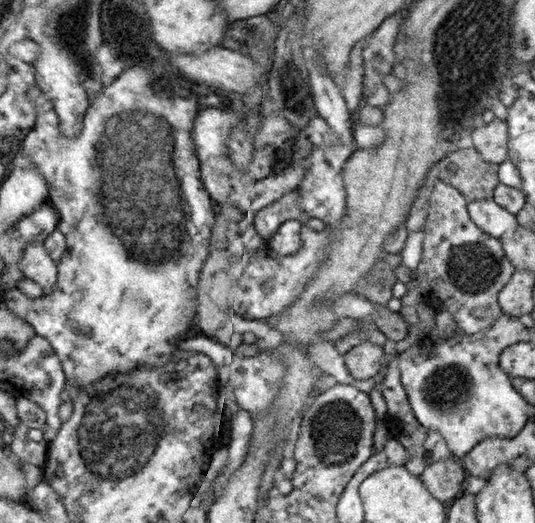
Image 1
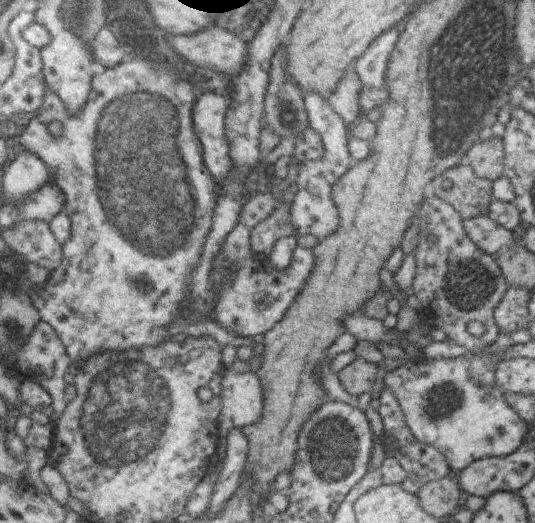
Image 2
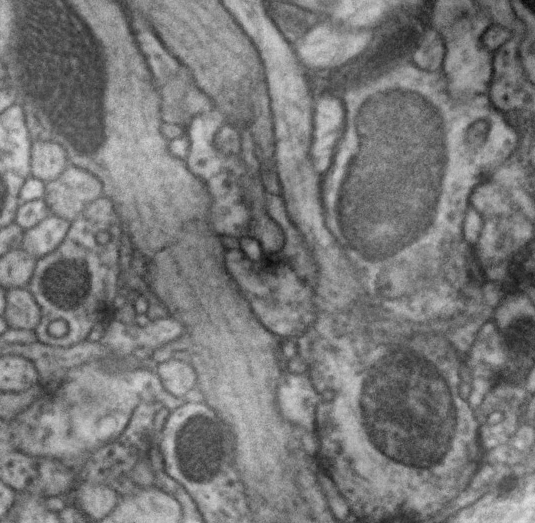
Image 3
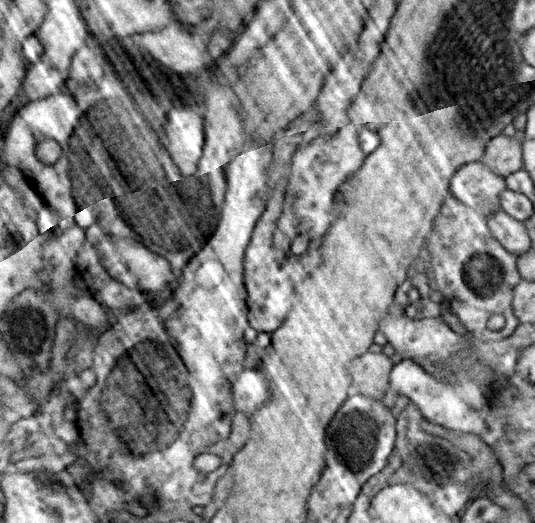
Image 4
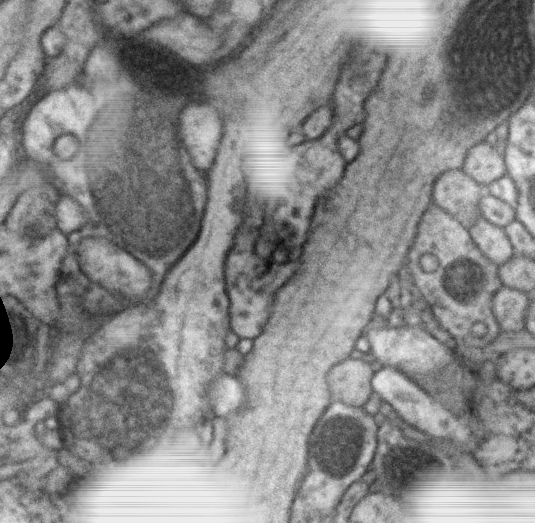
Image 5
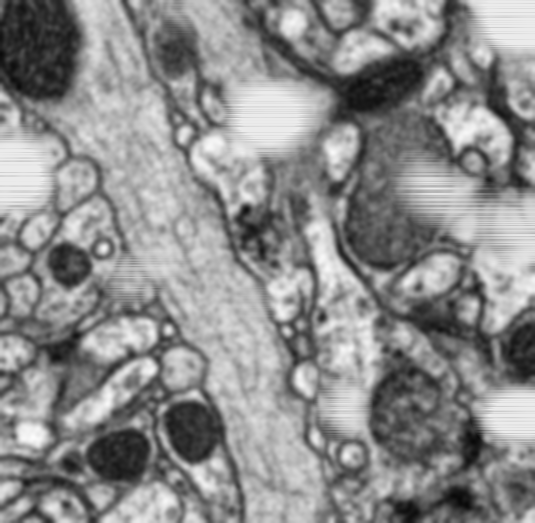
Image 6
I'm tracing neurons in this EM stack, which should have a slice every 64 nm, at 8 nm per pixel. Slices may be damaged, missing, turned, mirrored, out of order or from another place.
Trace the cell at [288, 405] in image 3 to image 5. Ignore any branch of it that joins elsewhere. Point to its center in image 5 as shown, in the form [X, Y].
[226, 395]

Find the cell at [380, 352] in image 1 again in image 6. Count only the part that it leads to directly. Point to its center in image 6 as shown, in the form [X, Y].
[180, 368]

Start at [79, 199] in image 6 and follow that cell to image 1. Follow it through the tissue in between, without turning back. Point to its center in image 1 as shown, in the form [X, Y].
[466, 170]

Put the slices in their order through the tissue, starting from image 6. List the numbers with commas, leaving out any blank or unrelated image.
6, 5, 4, 3, 2, 1

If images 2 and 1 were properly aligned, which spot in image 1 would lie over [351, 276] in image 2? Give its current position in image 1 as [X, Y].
[355, 260]

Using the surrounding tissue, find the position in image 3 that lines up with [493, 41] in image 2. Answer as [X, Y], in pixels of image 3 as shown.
[41, 41]

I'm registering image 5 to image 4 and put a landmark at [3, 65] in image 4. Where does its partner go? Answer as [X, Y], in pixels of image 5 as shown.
[21, 58]

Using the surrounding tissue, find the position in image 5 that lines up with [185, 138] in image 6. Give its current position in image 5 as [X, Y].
[345, 152]

